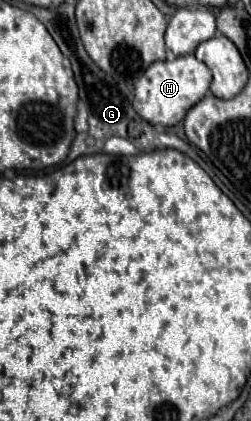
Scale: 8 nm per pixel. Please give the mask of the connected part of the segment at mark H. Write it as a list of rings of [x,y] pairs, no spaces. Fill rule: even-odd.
[[[181,55],[175,59],[155,61],[149,65],[149,69],[139,77],[135,85],[135,111],[149,121],[151,125],[163,125],[171,127],[183,121],[185,113],[205,97],[211,85],[211,73],[209,67],[195,59],[195,55]]]

